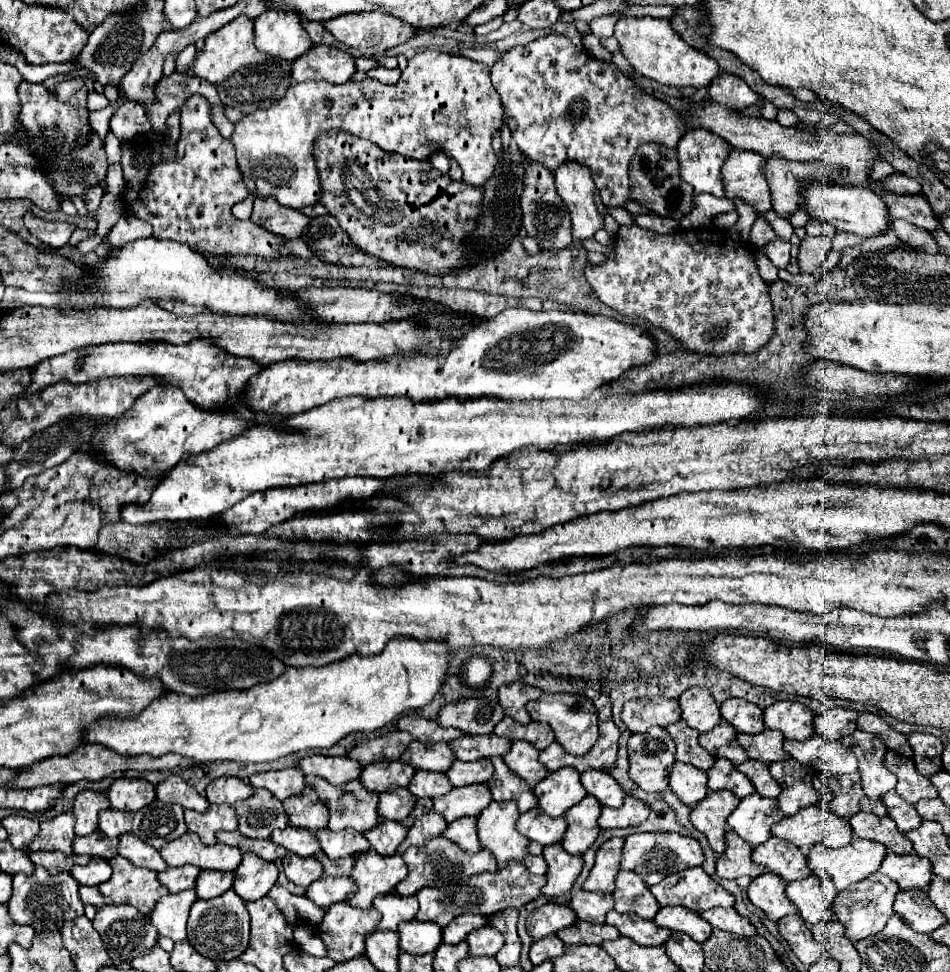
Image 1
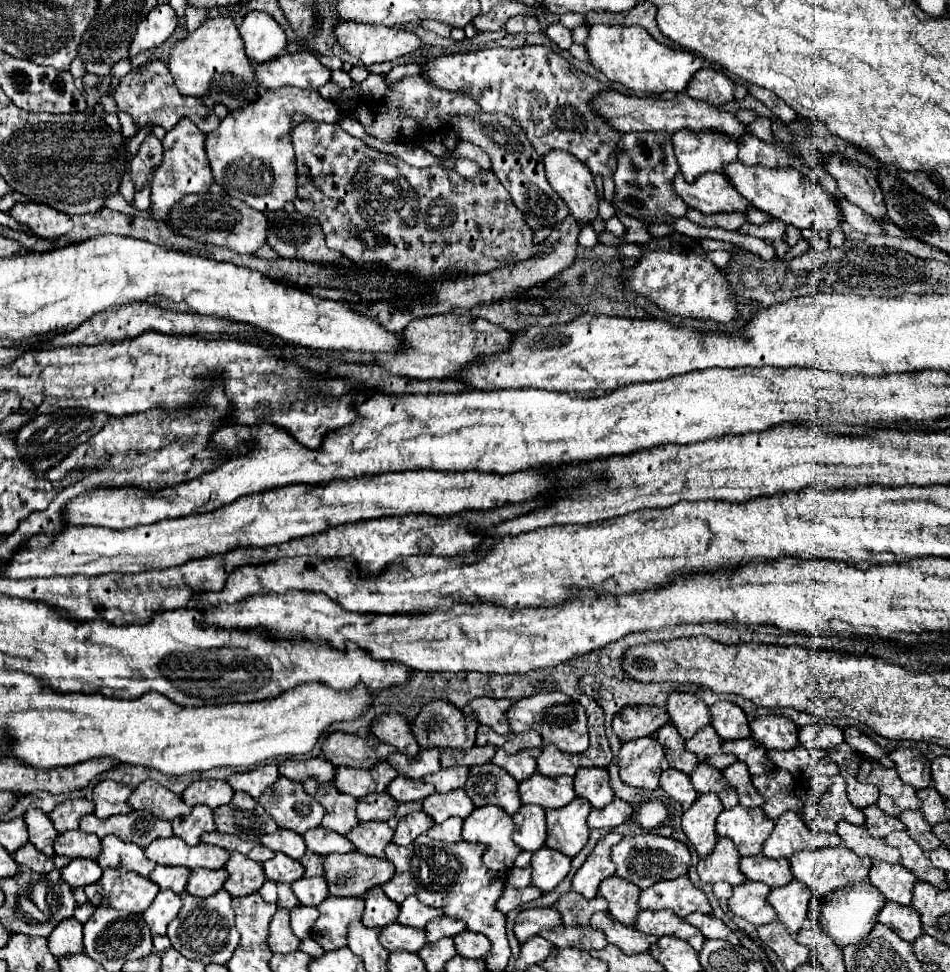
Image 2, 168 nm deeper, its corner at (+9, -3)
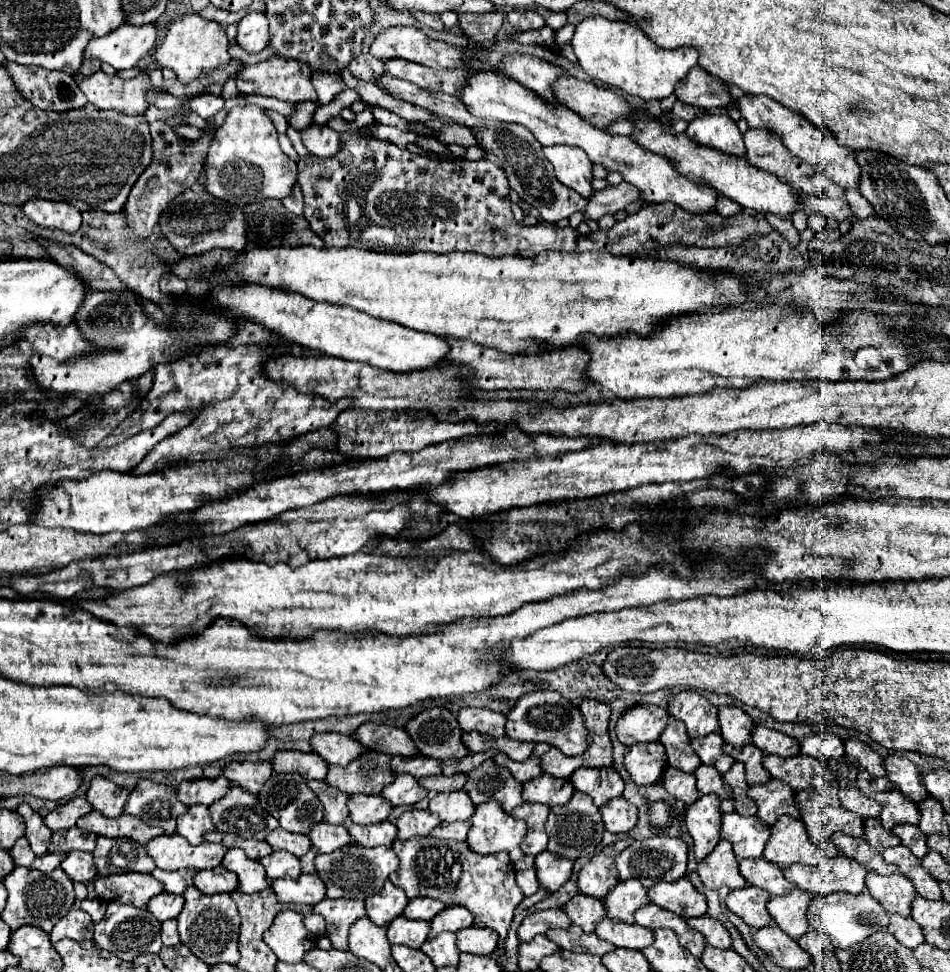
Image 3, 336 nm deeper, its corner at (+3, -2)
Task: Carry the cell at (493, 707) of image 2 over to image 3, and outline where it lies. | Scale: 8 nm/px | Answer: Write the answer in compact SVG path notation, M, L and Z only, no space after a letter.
M464 707L458 713L458 721L460 721L462 731L478 731L480 735L500 737L500 735L504 735L506 717L496 711L490 711L490 709Z

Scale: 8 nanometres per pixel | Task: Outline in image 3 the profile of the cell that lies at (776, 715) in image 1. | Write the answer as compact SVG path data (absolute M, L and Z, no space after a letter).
M756 725L754 733L752 733L752 743L766 755L778 755L778 757L794 757L800 753L800 745L796 739L790 739L788 735L774 731L774 729L766 729Z

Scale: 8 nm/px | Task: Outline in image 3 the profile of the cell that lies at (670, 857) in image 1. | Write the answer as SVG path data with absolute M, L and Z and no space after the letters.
M660 835L660 837L652 837L652 839L644 839L644 841L634 841L628 849L624 849L620 853L620 857L616 857L616 869L618 869L620 879L638 879L638 881L642 881L642 885L646 889L650 889L658 881L672 883L672 881L684 877L686 853L688 853L688 845L682 839Z

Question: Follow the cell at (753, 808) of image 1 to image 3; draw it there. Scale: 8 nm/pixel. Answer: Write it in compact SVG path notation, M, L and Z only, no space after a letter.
M738 813L722 815L722 839L734 845L738 861L760 857L770 837L770 829L758 817L740 817Z

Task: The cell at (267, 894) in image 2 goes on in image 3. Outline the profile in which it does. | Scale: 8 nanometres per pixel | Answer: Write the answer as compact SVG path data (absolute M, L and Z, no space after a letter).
M301 873L298 881L276 879L271 887L280 903L315 905L326 897L324 882L315 873Z

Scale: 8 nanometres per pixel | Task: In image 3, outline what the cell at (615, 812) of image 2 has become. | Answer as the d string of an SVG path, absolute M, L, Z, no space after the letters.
M616 797L600 807L602 821L610 833L628 833L638 821L638 809L624 797Z

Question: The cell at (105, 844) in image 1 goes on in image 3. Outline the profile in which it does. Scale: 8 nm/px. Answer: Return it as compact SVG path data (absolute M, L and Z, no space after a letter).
M72 827L72 829L66 829L66 831L56 831L50 839L50 845L48 845L48 851L88 851L92 853L94 849L94 843L96 843L96 835L94 833L86 833L78 827Z

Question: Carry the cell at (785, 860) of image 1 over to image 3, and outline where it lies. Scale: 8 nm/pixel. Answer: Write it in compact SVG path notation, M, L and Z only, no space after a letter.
M762 857L742 859L740 875L746 879L746 883L764 889L770 895L788 895L794 889L794 885L790 885L790 881L784 881L782 871L778 871L776 865L764 861Z

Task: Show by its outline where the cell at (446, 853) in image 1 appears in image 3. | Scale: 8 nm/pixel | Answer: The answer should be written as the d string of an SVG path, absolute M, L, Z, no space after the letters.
M414 837L392 843L392 851L400 859L400 869L390 875L390 881L404 889L408 899L414 897L432 897L442 901L446 907L464 905L474 915L476 927L492 927L498 931L498 955L502 955L506 933L512 925L514 911L524 899L520 887L514 879L514 865L510 863L508 853L478 855L472 853L462 841L446 841L434 837Z

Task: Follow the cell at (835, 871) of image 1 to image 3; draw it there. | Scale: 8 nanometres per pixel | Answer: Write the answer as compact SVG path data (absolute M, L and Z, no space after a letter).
M834 857L816 867L790 865L782 873L798 889L812 895L828 895L836 891L858 895L866 887L864 877L868 871L862 865L856 865L856 861L848 861L848 857Z

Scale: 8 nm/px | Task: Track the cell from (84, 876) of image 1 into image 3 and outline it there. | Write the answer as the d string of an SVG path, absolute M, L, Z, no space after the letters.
M70 851L60 867L66 871L66 875L72 881L88 883L96 877L96 869L92 865L92 855L84 853L84 851Z

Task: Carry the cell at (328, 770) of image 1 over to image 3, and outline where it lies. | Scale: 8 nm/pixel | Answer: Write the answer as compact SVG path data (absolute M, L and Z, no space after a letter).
M278 751L272 759L274 773L300 773L304 779L324 779L328 765L316 753Z

